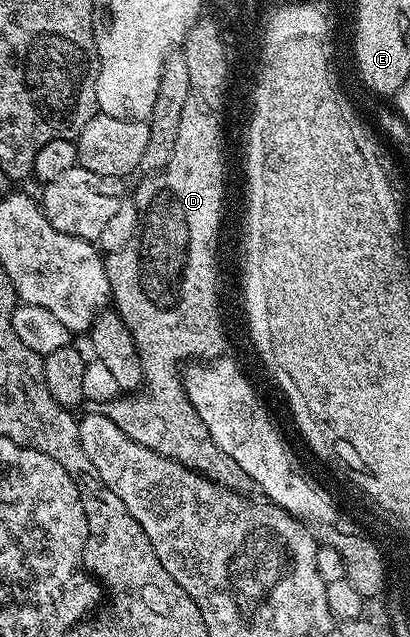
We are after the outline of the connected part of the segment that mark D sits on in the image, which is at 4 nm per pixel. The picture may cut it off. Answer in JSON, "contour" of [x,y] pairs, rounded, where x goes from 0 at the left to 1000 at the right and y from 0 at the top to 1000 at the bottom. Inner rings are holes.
{"contour":[[[466,149],[459,162],[449,162],[449,176],[439,181],[439,199],[429,212],[429,231],[410,250],[405,264],[373,275],[349,276],[351,281],[339,287],[337,298],[322,303],[322,314],[334,319],[341,330],[341,352],[332,369],[293,394],[256,399],[259,430],[268,446],[276,484],[307,509],[310,520],[327,529],[337,553],[361,557],[361,611],[366,604],[366,617],[327,614],[315,620],[290,620],[276,630],[246,631],[244,647],[263,658],[273,658],[273,664],[283,664],[283,670],[293,670],[302,677],[302,683],[312,683],[312,689],[322,689],[390,714],[417,717],[422,724],[459,732],[476,743],[505,749],[510,755],[544,761],[551,768],[566,768],[573,774],[600,777],[612,772],[607,768],[615,768],[610,749],[595,739],[595,733],[585,733],[585,727],[576,727],[576,721],[556,721],[556,714],[546,714],[546,708],[537,708],[537,702],[527,702],[527,689],[517,689],[517,683],[507,683],[507,670],[498,670],[498,658],[488,658],[488,651],[478,648],[478,639],[468,639],[454,612],[444,609],[439,573],[434,579],[434,567],[444,567],[441,570],[520,567],[554,553],[551,516],[541,512],[541,485],[532,480],[532,364],[541,359],[541,314],[551,309],[551,246],[541,242],[541,196],[532,192],[532,182],[527,173],[507,162],[498,162],[498,155],[485,152]]]}

